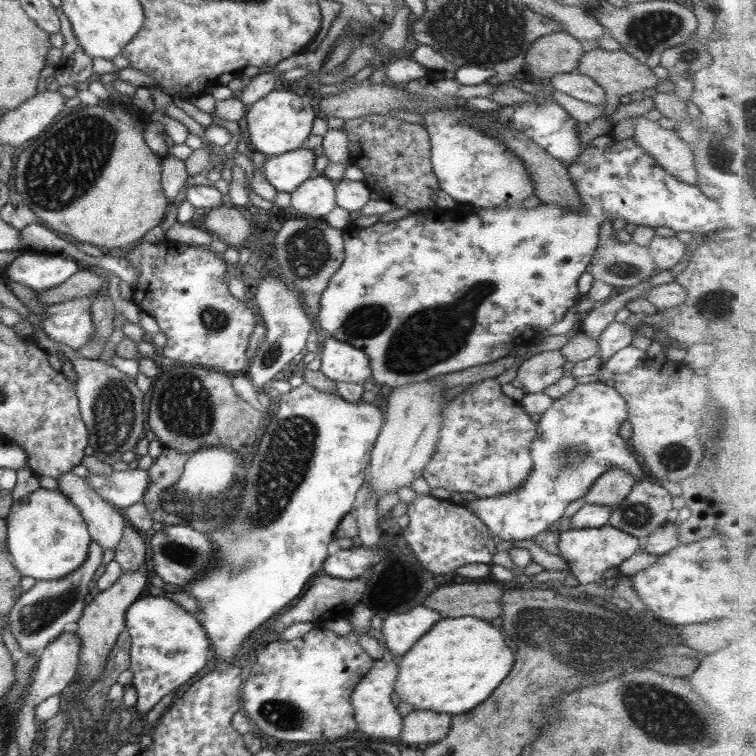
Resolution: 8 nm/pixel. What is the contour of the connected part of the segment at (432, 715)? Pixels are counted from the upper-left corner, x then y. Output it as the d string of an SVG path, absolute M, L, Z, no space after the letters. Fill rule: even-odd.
M415 710L403 717L403 729L400 733L402 744L425 747L429 742L437 743L447 737L451 729L453 716L428 710Z

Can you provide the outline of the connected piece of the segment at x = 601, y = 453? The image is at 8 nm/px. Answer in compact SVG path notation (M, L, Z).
M603 380L595 383L580 382L562 398L556 399L552 406L541 414L537 423L537 437L530 445L533 469L518 490L508 495L498 495L492 498L481 498L467 502L470 509L491 532L502 540L530 540L538 533L555 527L562 518L566 506L578 498L588 495L591 486L597 478L614 467L623 468L637 482L648 477L646 470L640 464L640 459L630 448L630 442L622 439L618 429L627 420L628 407L621 394Z

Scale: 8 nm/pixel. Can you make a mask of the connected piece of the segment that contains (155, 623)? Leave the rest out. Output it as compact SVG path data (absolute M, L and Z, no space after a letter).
M150 594L138 599L127 610L126 626L127 633L131 636L131 665L129 668L133 672L131 686L138 692L135 708L139 713L150 712L162 698L178 690L186 682L193 681L192 678L198 677L211 664L211 644L204 627L193 613L188 612L168 597Z

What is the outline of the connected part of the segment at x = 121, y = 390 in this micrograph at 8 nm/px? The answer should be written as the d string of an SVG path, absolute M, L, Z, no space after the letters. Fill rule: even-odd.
M59 343L59 349L72 362L73 369L79 376L75 391L93 455L100 462L112 466L120 462L128 450L134 451L143 436L146 429L147 399L130 377L118 371L110 362L82 358L76 350L65 344Z

